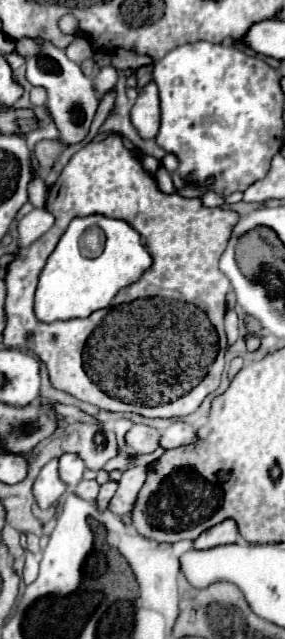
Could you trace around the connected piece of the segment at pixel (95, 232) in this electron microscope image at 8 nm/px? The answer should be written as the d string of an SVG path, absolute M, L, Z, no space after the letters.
M91 227L85 231L81 244L81 253L88 258L96 258L105 243L105 235L99 227Z

